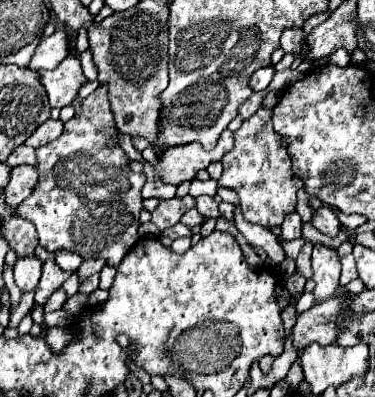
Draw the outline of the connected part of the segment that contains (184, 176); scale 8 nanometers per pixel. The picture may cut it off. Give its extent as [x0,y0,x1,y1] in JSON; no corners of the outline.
[155,130,233,184]

